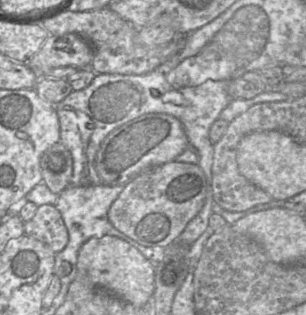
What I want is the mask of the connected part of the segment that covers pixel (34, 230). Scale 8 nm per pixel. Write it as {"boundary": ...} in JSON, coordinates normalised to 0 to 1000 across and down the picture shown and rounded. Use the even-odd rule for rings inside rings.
{"boundary":[[[163,648],[124,654],[111,689],[78,705],[78,740],[150,775],[180,803],[206,794],[225,759],[196,673]]]}

